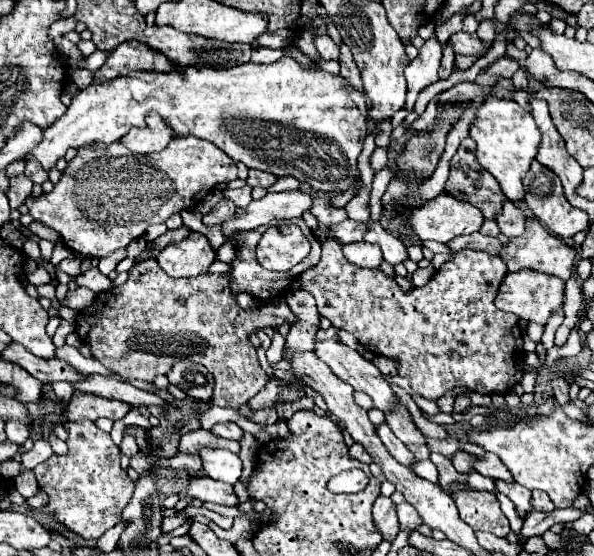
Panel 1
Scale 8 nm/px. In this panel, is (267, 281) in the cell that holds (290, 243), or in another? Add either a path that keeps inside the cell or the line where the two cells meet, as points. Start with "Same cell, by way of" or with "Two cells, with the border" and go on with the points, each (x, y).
Two cells, with the border (256, 247), (256, 260), (266, 270), (291, 270), (292, 267), (304, 260), (310, 251), (309, 240), (302, 232), (302, 229), (297, 226), (296, 222)

